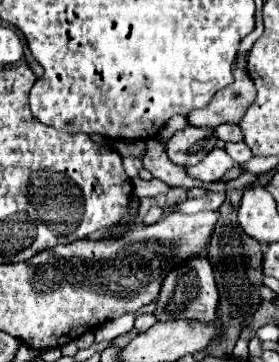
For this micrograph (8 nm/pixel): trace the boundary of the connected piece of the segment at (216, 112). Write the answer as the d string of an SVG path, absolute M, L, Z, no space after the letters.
M235 68L233 74L235 74L235 82L223 88L223 92L217 92L215 100L211 100L207 108L201 108L199 112L191 112L191 116L187 118L191 126L213 130L225 122L239 124L247 108L255 102L257 92L247 70Z

